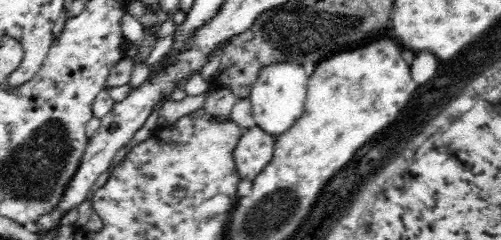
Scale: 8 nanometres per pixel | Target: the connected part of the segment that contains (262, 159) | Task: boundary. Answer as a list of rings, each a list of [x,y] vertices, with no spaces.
[[[258,125],[244,129],[233,152],[238,174],[244,180],[254,180],[272,160],[276,137]]]

